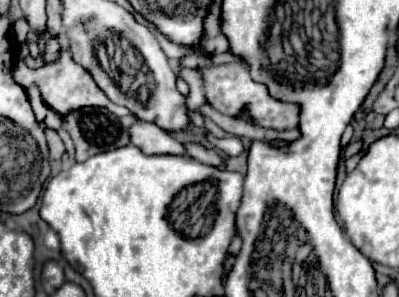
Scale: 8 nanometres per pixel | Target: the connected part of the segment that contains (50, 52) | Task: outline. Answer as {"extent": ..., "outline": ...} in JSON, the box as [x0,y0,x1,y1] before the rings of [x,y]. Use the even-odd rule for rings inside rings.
{"extent":[43,38,61,64],"outline":[[[49,38],[49,40],[47,40],[47,46],[45,46],[45,52],[43,52],[45,64],[47,64],[47,62],[55,62],[55,58],[59,58],[59,50],[61,50],[59,38]]]}

